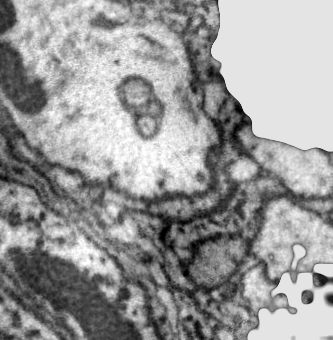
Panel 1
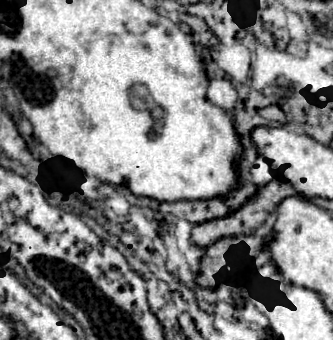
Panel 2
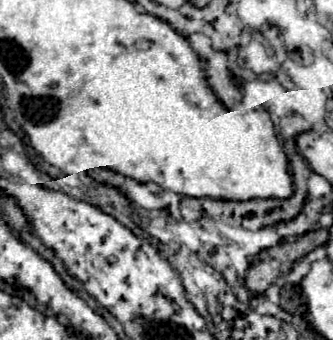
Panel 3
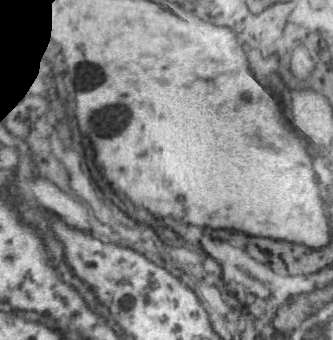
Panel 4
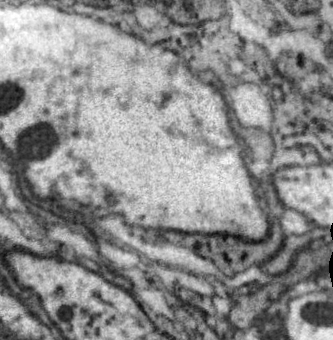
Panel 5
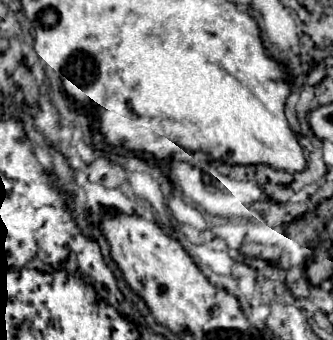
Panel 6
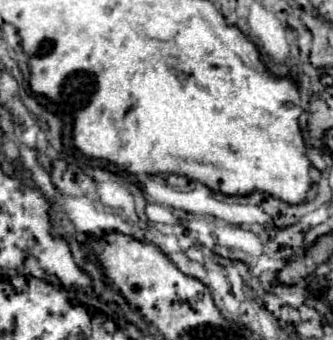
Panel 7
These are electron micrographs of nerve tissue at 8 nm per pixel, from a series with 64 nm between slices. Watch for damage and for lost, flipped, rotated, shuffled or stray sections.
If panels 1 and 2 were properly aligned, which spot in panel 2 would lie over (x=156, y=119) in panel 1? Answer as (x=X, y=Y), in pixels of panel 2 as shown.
(x=161, y=124)

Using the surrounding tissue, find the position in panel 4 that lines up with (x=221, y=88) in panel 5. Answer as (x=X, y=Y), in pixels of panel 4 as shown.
(x=284, y=79)

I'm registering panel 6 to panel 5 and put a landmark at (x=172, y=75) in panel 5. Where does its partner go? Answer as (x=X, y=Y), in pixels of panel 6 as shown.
(x=203, y=5)

